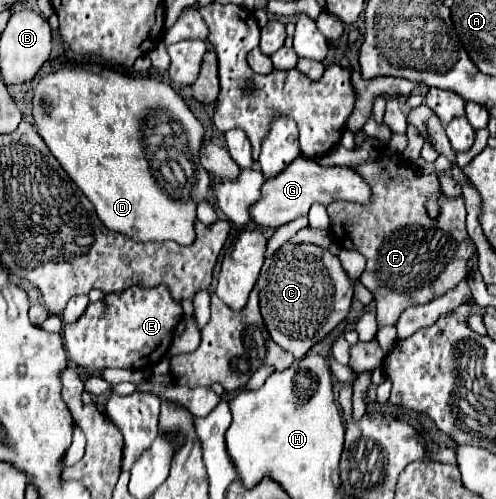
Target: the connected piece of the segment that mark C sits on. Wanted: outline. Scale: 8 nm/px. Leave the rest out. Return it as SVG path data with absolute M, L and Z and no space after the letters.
M291 242L283 244L275 254L265 258L257 286L261 298L261 314L271 338L275 340L277 346L291 352L295 360L301 360L313 344L323 340L339 322L345 320L353 300L353 286L347 274L343 274L339 258L315 244L291 244Z

